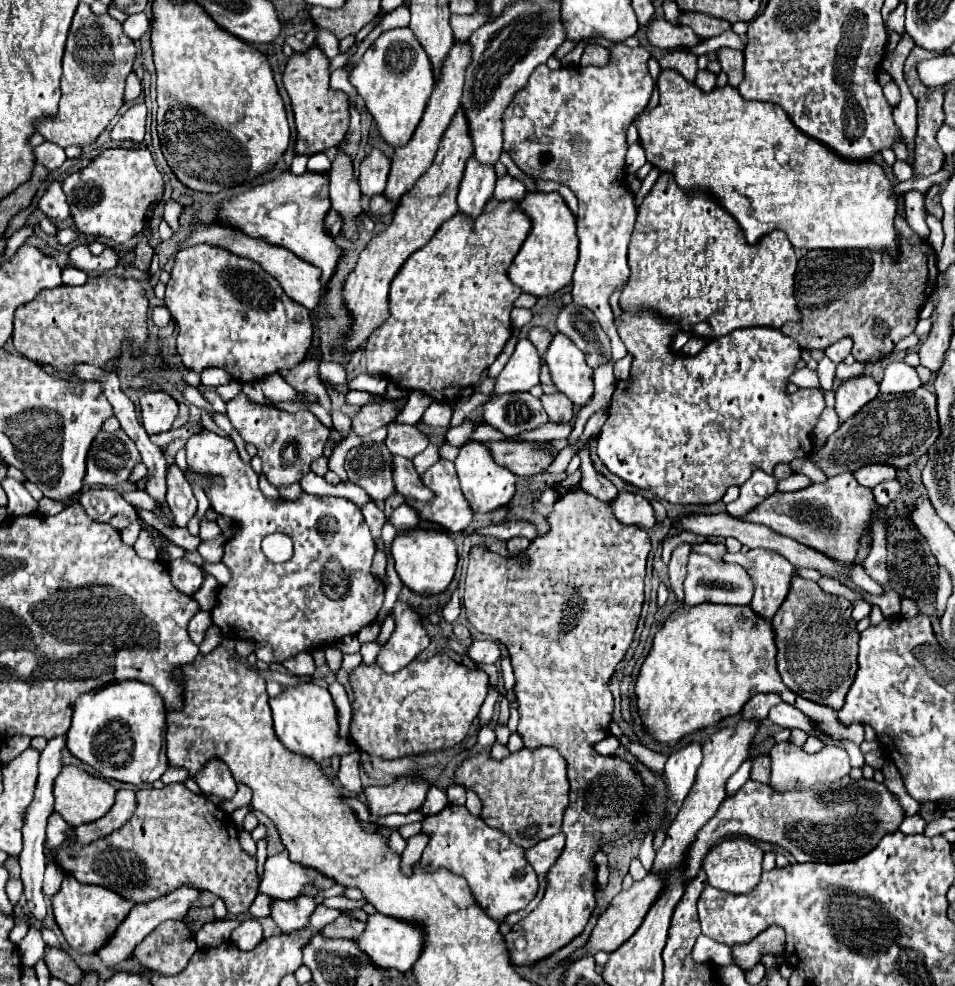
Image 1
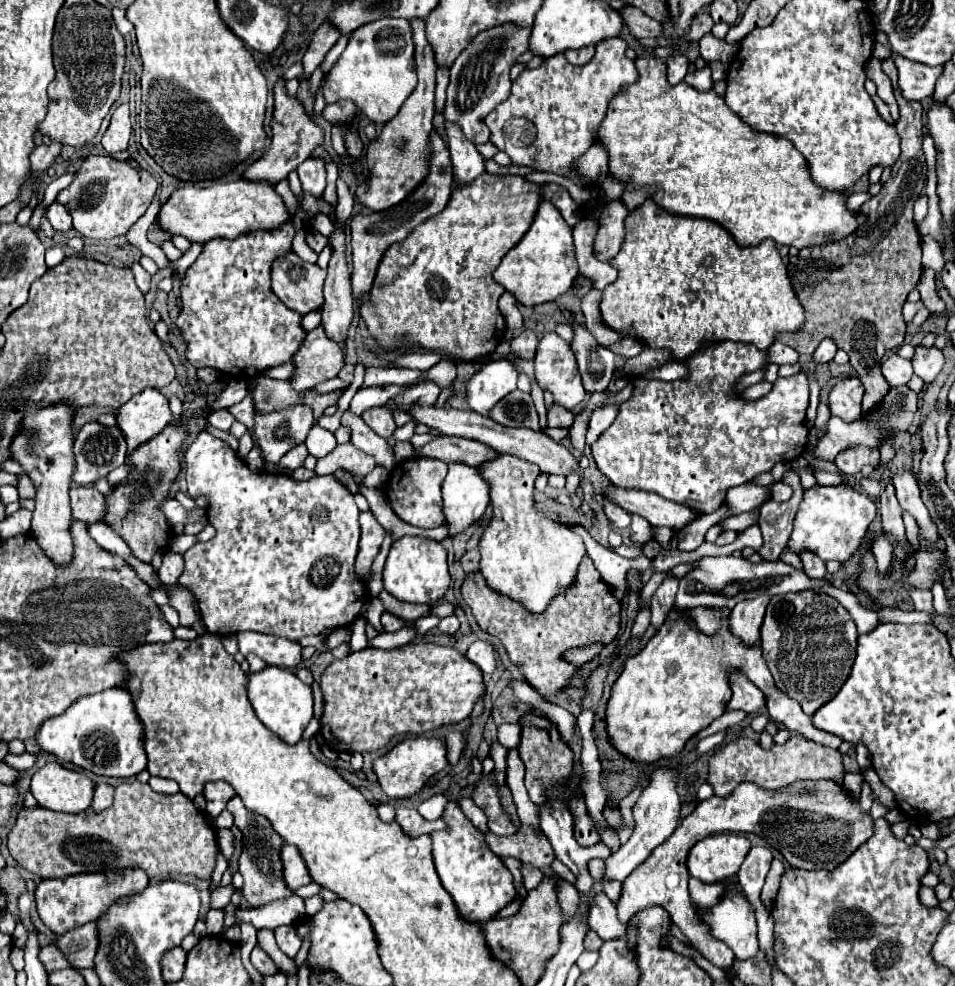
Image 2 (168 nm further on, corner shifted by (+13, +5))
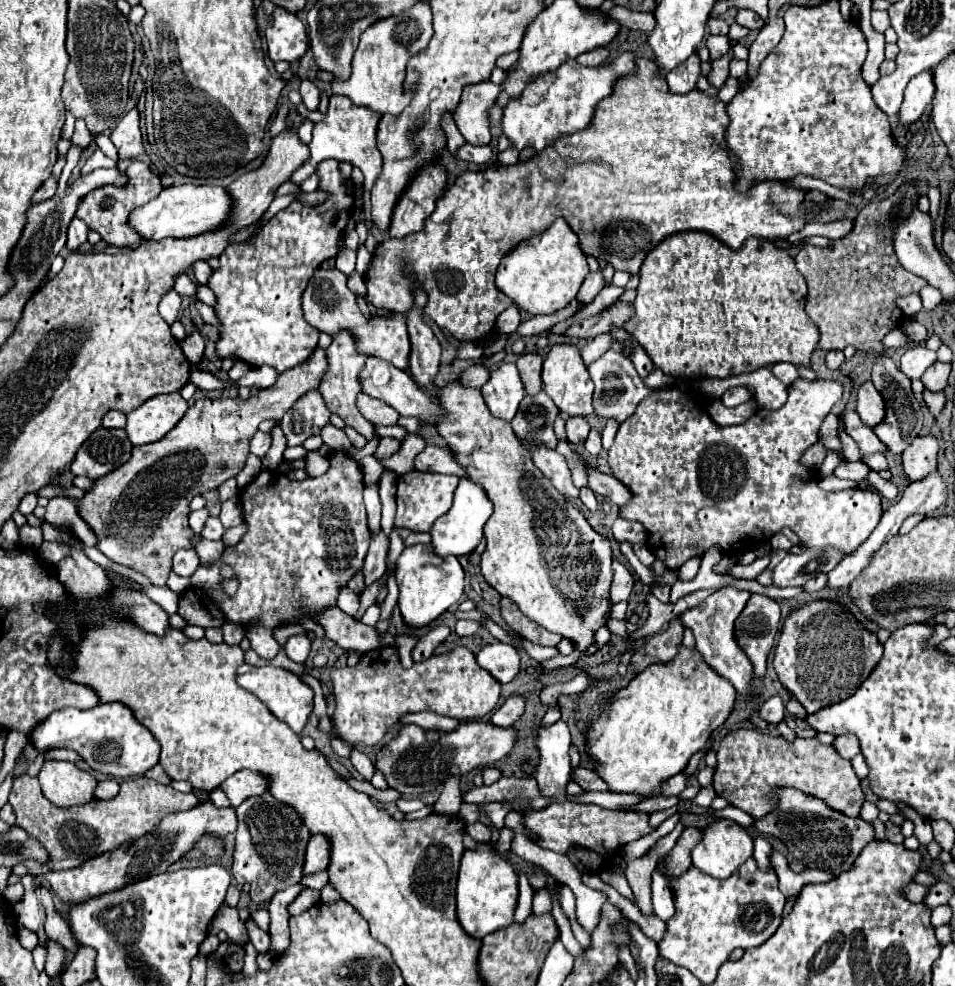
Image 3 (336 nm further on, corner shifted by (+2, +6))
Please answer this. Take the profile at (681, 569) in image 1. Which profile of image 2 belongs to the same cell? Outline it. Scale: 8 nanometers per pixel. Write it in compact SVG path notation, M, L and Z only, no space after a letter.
M667 577L659 589L655 591L655 595L651 597L651 625L655 629L661 627L661 623L667 619L671 607L673 607L673 599L677 593L677 579L675 577Z

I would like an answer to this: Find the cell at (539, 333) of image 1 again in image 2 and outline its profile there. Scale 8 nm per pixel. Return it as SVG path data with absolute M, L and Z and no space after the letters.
M523 329L513 341L511 341L511 351L521 357L521 359L533 359L537 349L537 337L531 329Z

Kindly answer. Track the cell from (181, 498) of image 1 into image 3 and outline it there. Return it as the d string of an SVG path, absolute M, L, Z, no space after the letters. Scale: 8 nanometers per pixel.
M206 508L196 510L196 512L192 512L192 514L190 514L190 528L194 530L194 534L196 534L196 536L200 536L200 532L202 532L202 526L204 526L206 518L208 518L208 510L206 510Z

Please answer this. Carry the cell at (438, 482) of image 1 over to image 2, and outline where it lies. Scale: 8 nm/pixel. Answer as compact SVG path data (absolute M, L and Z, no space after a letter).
M411 457L407 461L401 461L391 471L387 483L385 483L385 495L391 503L391 509L397 513L399 519L413 527L439 527L443 525L443 499L441 499L441 483L447 475L447 463L441 463L437 459L423 459L423 457Z

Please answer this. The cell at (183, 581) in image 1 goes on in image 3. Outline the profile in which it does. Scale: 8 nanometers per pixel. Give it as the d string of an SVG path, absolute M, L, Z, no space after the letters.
M190 548L190 550L178 550L174 554L174 566L172 566L172 570L178 576L192 576L198 564L200 564L200 560L198 560L198 554L196 554L194 548Z

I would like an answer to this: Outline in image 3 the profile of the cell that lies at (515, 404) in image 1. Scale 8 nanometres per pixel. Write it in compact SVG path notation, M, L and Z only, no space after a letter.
M542 390L540 392L540 406L538 404L520 406L514 420L512 420L512 428L520 438L526 438L534 444L544 444L548 448L554 448L556 434L554 434L552 424L554 424L556 414L558 414L556 404Z

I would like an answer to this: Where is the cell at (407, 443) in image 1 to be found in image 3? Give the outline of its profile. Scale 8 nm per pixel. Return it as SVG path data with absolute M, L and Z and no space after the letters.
M364 392L358 394L356 404L358 404L358 410L362 412L362 416L376 426L394 426L400 418L400 414L392 406L388 406L388 404L380 402L380 400L364 394Z

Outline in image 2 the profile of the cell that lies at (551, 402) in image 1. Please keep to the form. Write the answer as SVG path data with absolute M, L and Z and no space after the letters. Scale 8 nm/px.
M555 403L547 411L547 423L549 423L549 427L567 427L569 429L573 425L573 419L575 419L575 415L569 409L557 407Z

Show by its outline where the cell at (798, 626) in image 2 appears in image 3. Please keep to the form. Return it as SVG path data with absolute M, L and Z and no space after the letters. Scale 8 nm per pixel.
M812 600L796 606L786 616L774 650L774 670L782 686L794 694L794 698L806 708L808 714L814 714L830 704L842 702L844 698L852 696L856 692L856 686L860 686L860 682L868 678L872 666L876 666L876 662L880 660L880 654L882 654L882 644L878 642L876 634L866 630L856 620L856 616L850 610L846 610L844 604L836 600Z

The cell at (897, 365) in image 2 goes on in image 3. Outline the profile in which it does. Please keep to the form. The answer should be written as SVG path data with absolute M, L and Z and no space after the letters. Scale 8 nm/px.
M914 346L914 348L908 348L904 354L902 354L902 362L900 362L900 370L910 378L910 380L918 380L922 378L922 374L926 372L926 368L930 364L936 362L936 352L928 350L926 346Z

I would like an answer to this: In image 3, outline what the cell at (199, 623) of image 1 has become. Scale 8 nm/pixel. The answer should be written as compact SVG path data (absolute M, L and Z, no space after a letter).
M138 584L138 588L144 588L148 598L152 598L156 604L160 604L168 614L176 614L176 610L178 610L178 594L172 592L168 586L158 588L158 586L140 586Z

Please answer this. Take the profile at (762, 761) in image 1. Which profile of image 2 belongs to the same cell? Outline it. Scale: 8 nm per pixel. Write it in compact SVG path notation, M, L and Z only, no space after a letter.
M791 735L787 743L783 745L773 745L769 751L761 747L755 739L749 737L739 737L735 741L729 741L727 745L719 747L711 759L709 759L709 773L707 773L707 783L713 787L713 793L719 797L731 795L731 791L739 783L757 783L765 789L781 789L787 787L795 781L819 781L819 779L833 779L837 785L843 785L843 759L837 749L813 743L801 735Z

